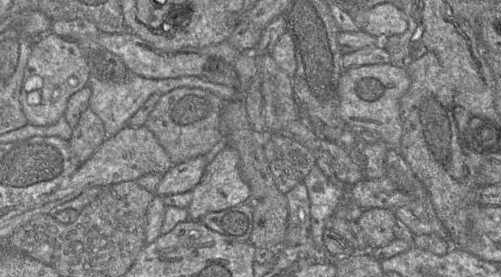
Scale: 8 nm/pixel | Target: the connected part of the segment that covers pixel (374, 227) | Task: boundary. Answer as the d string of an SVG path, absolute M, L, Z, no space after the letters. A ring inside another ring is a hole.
M366 209L362 212L357 223L365 234L370 249L385 246L396 239L398 219L392 210Z

